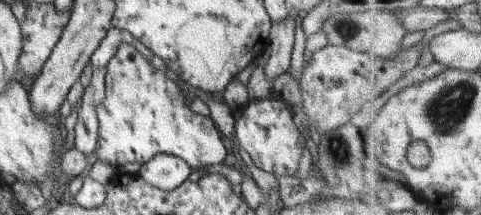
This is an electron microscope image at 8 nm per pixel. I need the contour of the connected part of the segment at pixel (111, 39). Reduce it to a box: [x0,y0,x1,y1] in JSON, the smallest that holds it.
[90,27,168,72]

